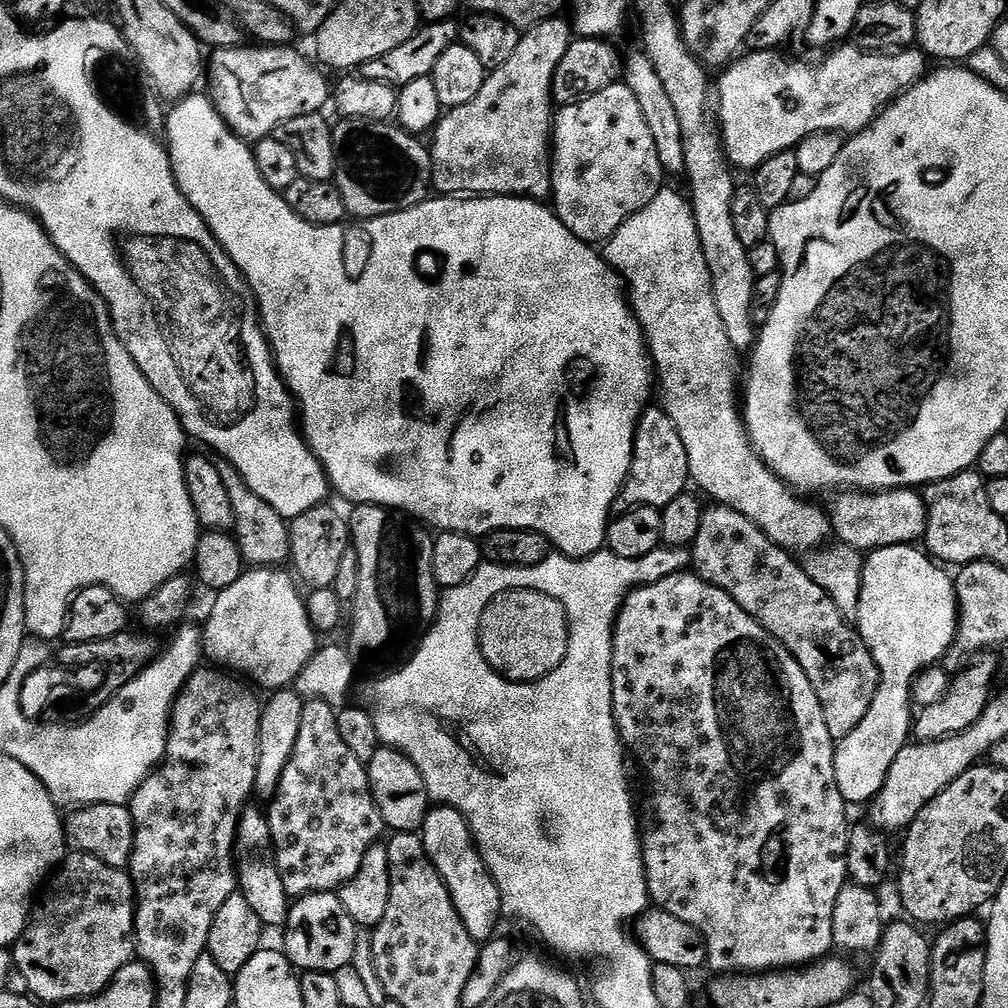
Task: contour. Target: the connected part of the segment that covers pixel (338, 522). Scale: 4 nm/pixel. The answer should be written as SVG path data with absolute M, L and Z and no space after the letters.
M325 502L314 506L310 510L306 510L302 514L298 514L298 518L290 521L288 533L290 534L290 564L294 569L295 575L308 583L309 589L314 588L330 588L334 582L334 578L338 578L338 569L342 563L342 557L346 554L346 550L350 547L350 524L344 516L336 508L331 508L331 503Z

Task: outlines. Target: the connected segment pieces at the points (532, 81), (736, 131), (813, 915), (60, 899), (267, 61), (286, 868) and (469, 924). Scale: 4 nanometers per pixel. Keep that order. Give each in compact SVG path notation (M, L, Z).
M545 18L521 35L518 50L502 66L485 75L482 90L466 106L449 108L431 133L432 186L440 194L491 194L527 196L529 200L547 201L552 195L552 79L562 54L571 46L574 29L567 19Z
M849 46L849 48L840 48L840 49L839 48L840 47L837 47L835 50L832 50L832 51L837 50L837 52L830 53L829 56L825 58L824 64L807 64L807 62L804 60L787 60L786 57L780 56L784 54L781 54L779 51L774 51L774 52L749 51L747 53L748 56L741 55L739 59L737 59L735 62L729 63L727 67L723 69L723 72L724 71L725 72L724 72L724 77L722 77L720 80L720 116L718 112L718 127L720 130L720 135L722 137L724 153L725 155L728 156L729 165L735 166L737 169L739 169L738 167L740 167L740 168L748 168L747 170L755 170L759 164L761 164L762 162L766 162L766 158L770 158L771 156L773 156L774 154L778 154L779 152L786 152L795 149L796 145L802 143L802 141L804 141L805 138L810 134L818 134L819 132L838 132L841 134L855 134L861 132L864 128L867 128L869 127L869 125L871 125L872 121L876 119L878 113L881 110L887 108L888 105L891 104L892 101L895 100L896 97L899 96L901 92L911 88L912 85L915 84L917 80L921 79L921 77L923 77L926 72L926 67L924 68L924 63L926 63L926 57L924 53L919 50L893 50L891 52L866 52L864 51L864 49L855 46Z
M685 570L675 572L670 578L662 578L653 584L643 584L640 588L633 588L624 599L620 612L616 615L616 628L612 632L612 713L616 719L616 731L619 732L621 741L634 759L640 763L648 784L652 787L652 797L648 800L648 825L642 828L642 847L644 849L644 873L648 883L648 895L653 905L659 906L663 911L682 918L690 926L694 926L704 936L704 943L708 945L707 967L713 968L716 974L759 974L771 972L781 968L799 968L811 964L831 953L834 948L834 902L838 902L838 894L849 883L848 879L848 834L850 819L848 808L844 805L844 796L840 793L841 781L834 774L834 758L836 757L836 744L830 730L826 730L826 718L822 718L822 706L818 702L818 694L814 686L810 686L810 678L802 670L802 666L768 633L749 612L742 610L726 590L718 585L706 582L696 575L695 571Z
M69 851L51 880L43 889L44 897L42 892L33 907L24 933L11 945L10 955L15 968L26 978L29 993L37 1001L45 1000L58 1006L67 1000L84 1000L103 992L122 966L133 963L136 956L136 891L131 875L123 867L107 864L85 852Z
M248 47L215 49L206 64L206 84L208 80L209 88L207 91L210 93L212 104L218 110L220 117L227 122L228 129L241 140L255 142L266 138L273 135L276 128L282 126L282 122L290 118L298 118L302 114L317 114L327 100L329 103L330 80L328 84L327 78L323 76L325 73L311 59L308 61L302 53L295 52L295 47Z
M305 699L294 754L290 754L290 762L286 762L286 770L282 770L282 778L270 797L272 805L266 808L278 874L282 878L282 886L286 886L292 898L309 896L311 892L336 892L350 882L354 874L358 874L358 866L362 866L366 850L381 843L386 832L384 819L372 797L365 761L356 757L354 750L342 742L336 714L337 709L329 701Z
M429 807L422 829L422 839L426 854L434 862L438 874L450 890L450 898L466 930L470 930L470 938L477 942L493 939L497 935L496 923L502 920L500 891L486 862L480 857L480 849L476 847L476 840L464 815L453 808Z

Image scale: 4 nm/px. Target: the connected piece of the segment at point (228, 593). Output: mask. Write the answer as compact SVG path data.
M280 566L253 567L251 570L246 570L238 578L238 582L234 582L234 586L226 586L215 593L216 601L208 612L208 621L202 624L203 655L207 659L209 656L212 659L209 661L233 673L243 674L253 685L261 684L262 687L268 688L267 690L279 690L295 685L296 679L300 677L302 670L311 662L312 656L318 650L318 643L316 644L318 633L308 617L305 597L302 592L300 596L299 590L296 589L297 581L293 573L284 571L288 570Z

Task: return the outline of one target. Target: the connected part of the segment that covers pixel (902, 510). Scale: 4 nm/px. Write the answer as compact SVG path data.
M889 488L886 492L869 494L863 490L848 490L833 502L830 519L835 539L861 554L895 544L915 545L928 525L924 497L911 488Z

